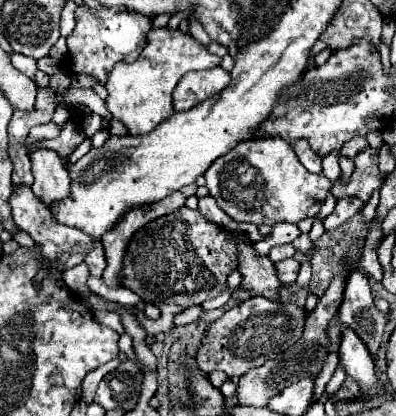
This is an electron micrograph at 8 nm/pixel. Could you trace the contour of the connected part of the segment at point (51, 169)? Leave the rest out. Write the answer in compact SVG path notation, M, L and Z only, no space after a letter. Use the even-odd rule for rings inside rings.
M39 149L31 155L31 163L35 177L31 189L47 209L55 201L69 197L69 173L67 167L61 165L61 159L55 151Z

